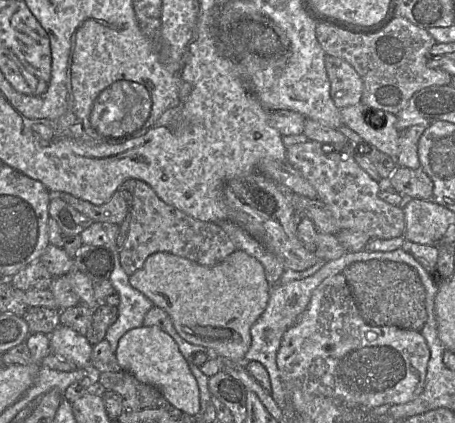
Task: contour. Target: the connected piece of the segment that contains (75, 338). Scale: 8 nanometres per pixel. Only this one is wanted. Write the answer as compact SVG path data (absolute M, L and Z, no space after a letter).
M59 325L47 335L50 340L50 353L72 361L77 368L87 368L90 365L93 346L85 336L64 325Z

